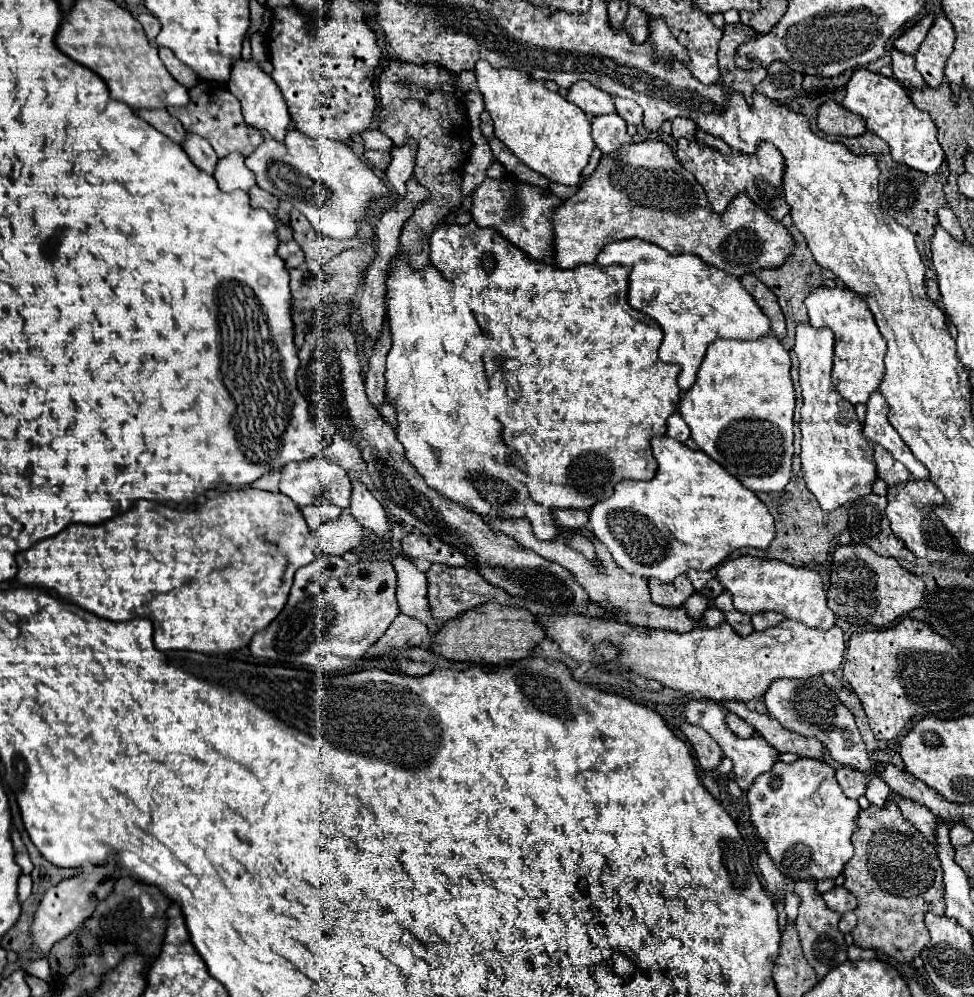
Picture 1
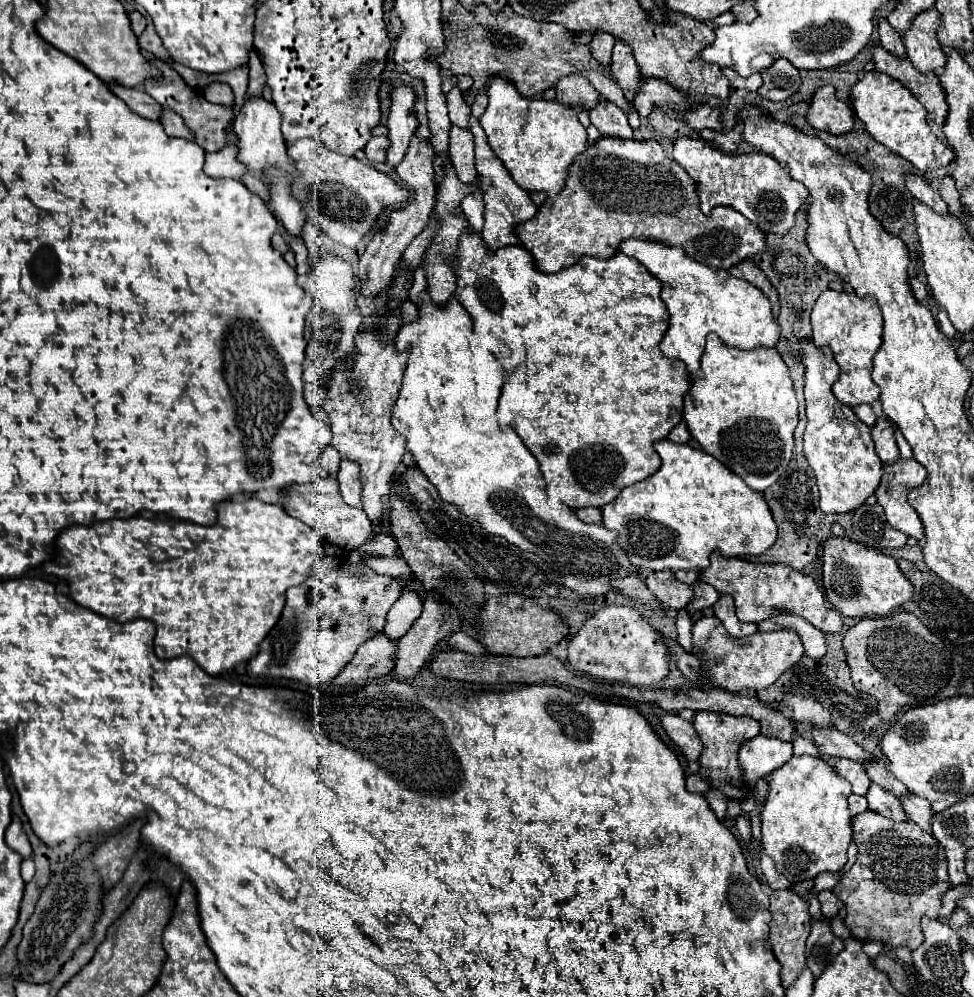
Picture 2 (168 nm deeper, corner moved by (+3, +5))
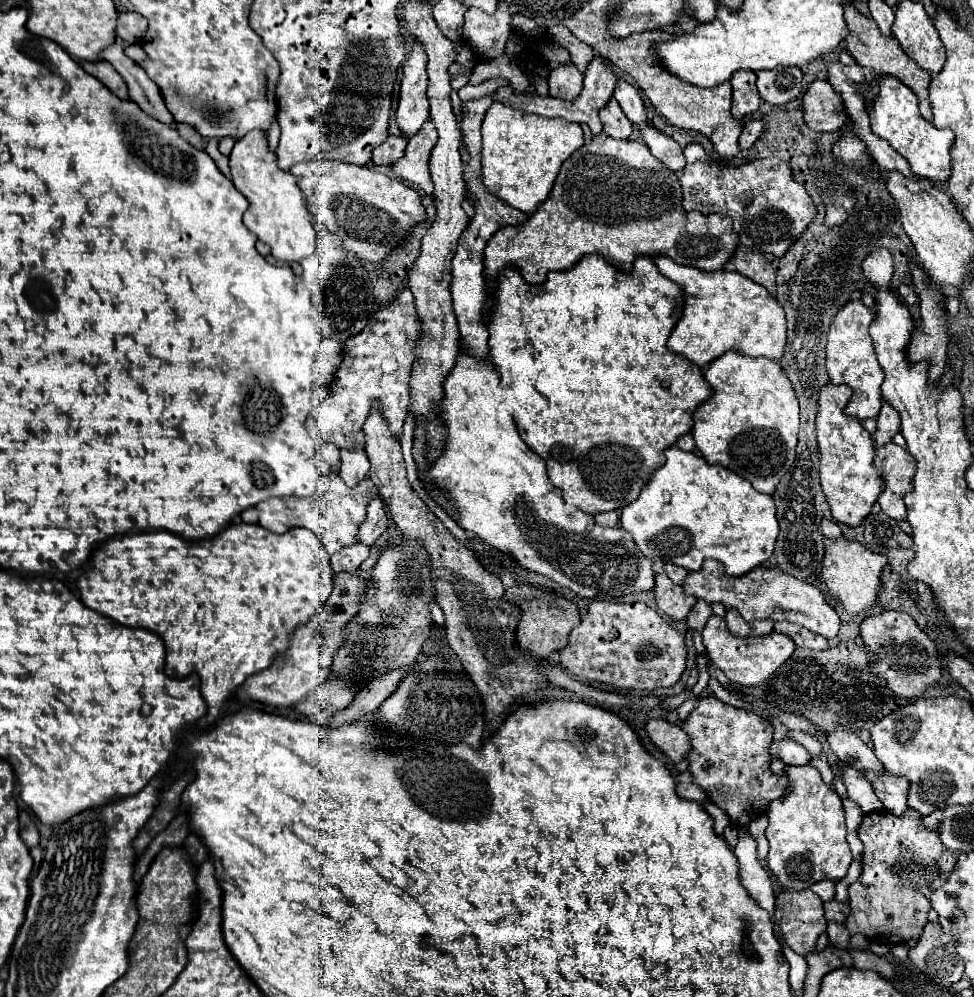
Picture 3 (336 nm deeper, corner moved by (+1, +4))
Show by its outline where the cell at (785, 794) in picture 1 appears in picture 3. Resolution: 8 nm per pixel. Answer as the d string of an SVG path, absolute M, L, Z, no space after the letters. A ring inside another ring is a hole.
M790 765L786 767L786 777L788 787L784 795L774 799L766 809L766 815L770 819L770 825L766 829L766 837L770 841L770 871L782 885L794 891L806 889L822 879L840 881L852 863L850 847L846 841L842 799L832 787L822 781L820 771L812 765Z

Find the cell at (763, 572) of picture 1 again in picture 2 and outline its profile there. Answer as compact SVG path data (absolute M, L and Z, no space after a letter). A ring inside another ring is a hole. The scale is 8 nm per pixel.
M714 552L710 554L710 566L698 574L698 580L714 586L720 594L730 594L736 602L736 614L742 622L762 622L774 614L790 612L806 618L824 634L838 634L842 630L840 614L824 600L814 578L804 576L786 564L754 564Z

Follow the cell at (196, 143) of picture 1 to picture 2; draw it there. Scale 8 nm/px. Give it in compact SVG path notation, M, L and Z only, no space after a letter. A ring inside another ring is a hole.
M162 108L160 124L164 126L164 130L166 130L168 136L178 136L178 138L188 138L188 140L192 140L192 134L190 134L190 130L186 128L186 124L182 122L182 118L180 118L178 114L174 114L170 108Z

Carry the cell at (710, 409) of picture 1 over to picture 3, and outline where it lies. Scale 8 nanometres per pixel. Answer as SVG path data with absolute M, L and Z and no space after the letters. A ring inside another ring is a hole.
M728 351L714 359L704 371L704 379L712 387L712 397L700 403L700 407L694 413L692 437L696 441L696 447L702 451L708 463L720 463L726 469L738 473L740 477L750 481L752 487L760 493L774 493L778 481L796 461L796 435L800 419L798 401L790 379L776 361L766 357L738 355L736 351Z

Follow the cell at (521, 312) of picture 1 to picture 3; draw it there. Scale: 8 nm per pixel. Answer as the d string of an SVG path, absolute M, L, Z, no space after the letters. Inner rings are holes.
M584 255L572 269L568 271L552 271L548 273L546 281L542 285L530 285L524 281L520 271L516 267L504 267L498 273L496 289L494 289L494 305L490 309L486 329L490 333L488 347L500 387L506 391L504 395L504 407L510 411L510 415L516 419L518 433L524 439L524 443L538 453L548 467L548 475L554 487L558 487L564 493L566 501L574 501L582 511L594 515L602 511L616 511L620 507L626 507L636 499L640 489L646 485L646 481L652 477L656 469L664 465L664 449L674 445L676 439L692 429L692 413L704 399L710 397L712 389L706 383L700 367L690 363L686 357L678 357L666 349L666 341L670 337L670 331L674 329L680 313L682 313L682 291L676 283L666 279L658 269L654 267L650 257L636 257L634 269L630 273L624 273L610 265L602 255Z

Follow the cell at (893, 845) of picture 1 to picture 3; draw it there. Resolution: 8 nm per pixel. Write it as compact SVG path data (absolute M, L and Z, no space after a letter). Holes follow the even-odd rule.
M884 809L866 813L858 837L864 843L862 875L848 887L848 931L864 933L874 943L918 941L924 923L928 923L930 895L948 881L958 855L950 853L934 831L920 825L920 815L914 809L900 817Z

